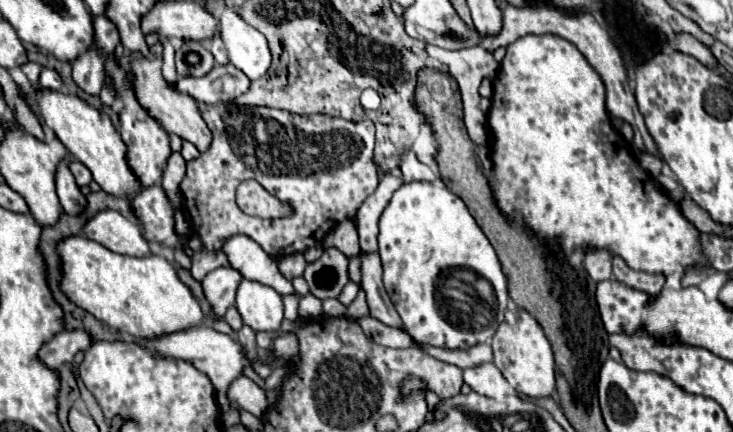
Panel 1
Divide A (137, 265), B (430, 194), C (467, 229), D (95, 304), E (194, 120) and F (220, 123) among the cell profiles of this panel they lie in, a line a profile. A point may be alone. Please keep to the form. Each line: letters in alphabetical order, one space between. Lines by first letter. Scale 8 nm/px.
A D
B C
E
F

